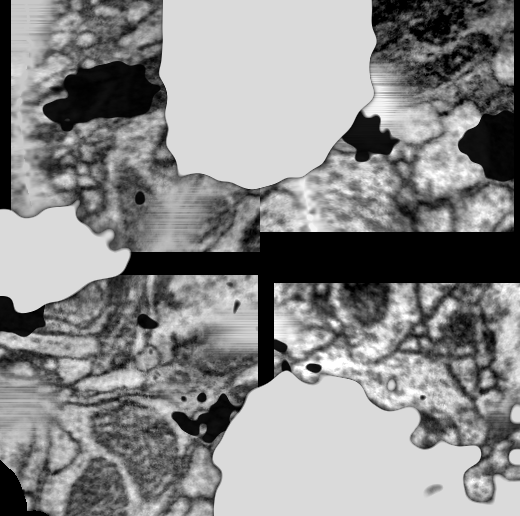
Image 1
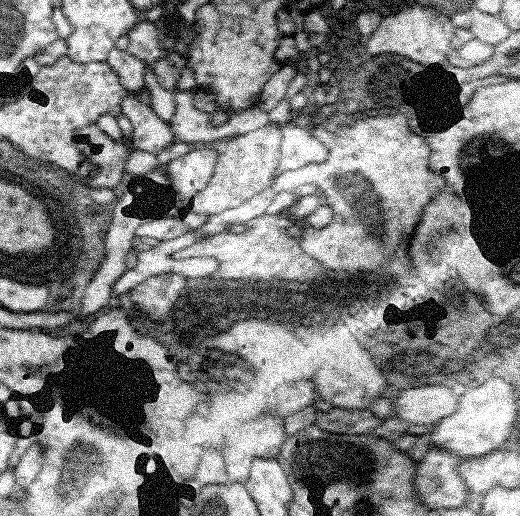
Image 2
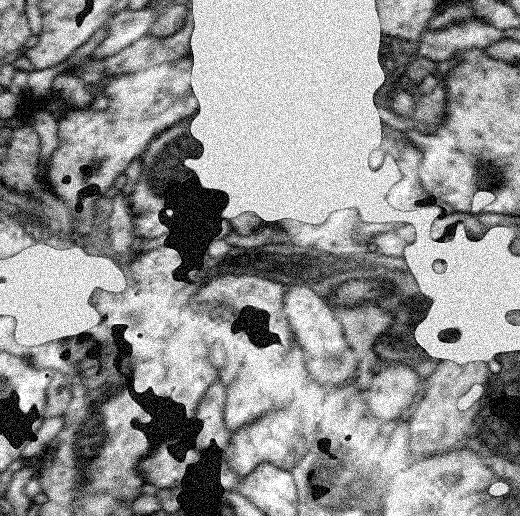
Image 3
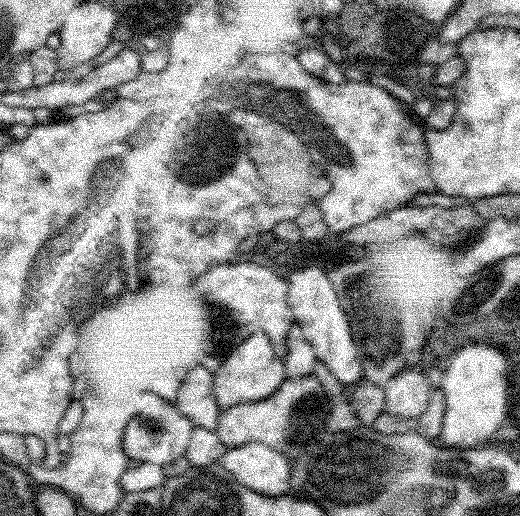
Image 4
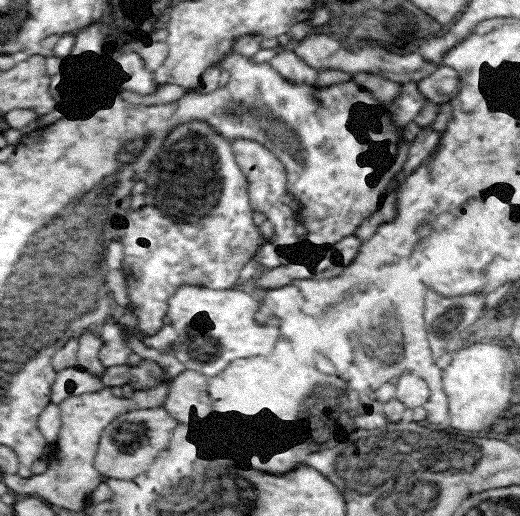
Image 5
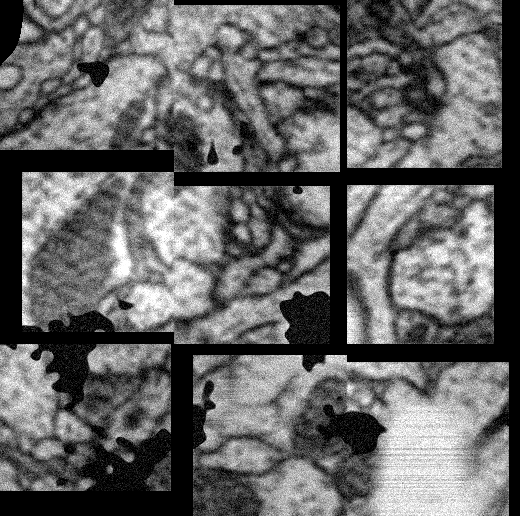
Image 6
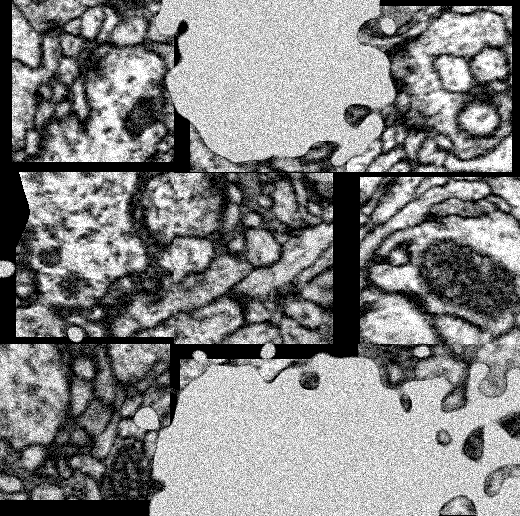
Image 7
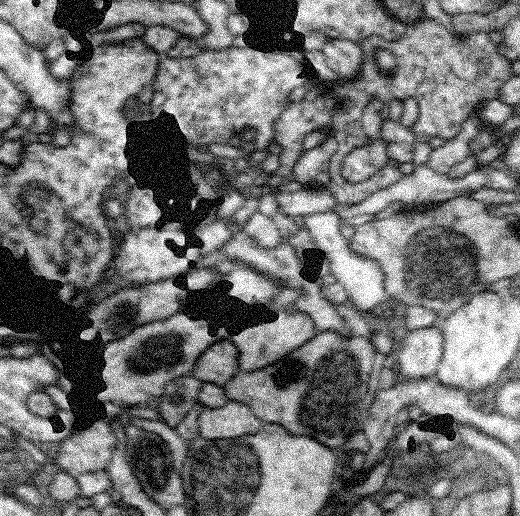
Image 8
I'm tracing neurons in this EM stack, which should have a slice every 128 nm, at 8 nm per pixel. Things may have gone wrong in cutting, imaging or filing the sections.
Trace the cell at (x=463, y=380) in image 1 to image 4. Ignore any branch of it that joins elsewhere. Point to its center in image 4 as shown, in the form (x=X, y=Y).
(x=155, y=62)

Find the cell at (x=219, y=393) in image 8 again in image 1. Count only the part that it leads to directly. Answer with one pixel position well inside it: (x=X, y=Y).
(x=203, y=513)

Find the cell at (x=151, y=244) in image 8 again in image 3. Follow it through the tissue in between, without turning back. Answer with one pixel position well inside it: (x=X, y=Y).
(x=237, y=303)

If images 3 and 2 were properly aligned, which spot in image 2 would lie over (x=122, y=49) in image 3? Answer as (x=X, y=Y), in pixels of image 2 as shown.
(x=128, y=71)

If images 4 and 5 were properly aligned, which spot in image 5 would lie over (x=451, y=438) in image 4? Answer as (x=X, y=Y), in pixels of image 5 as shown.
(x=453, y=432)

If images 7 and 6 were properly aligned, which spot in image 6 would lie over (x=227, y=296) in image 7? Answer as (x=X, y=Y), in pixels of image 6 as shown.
(x=207, y=310)

